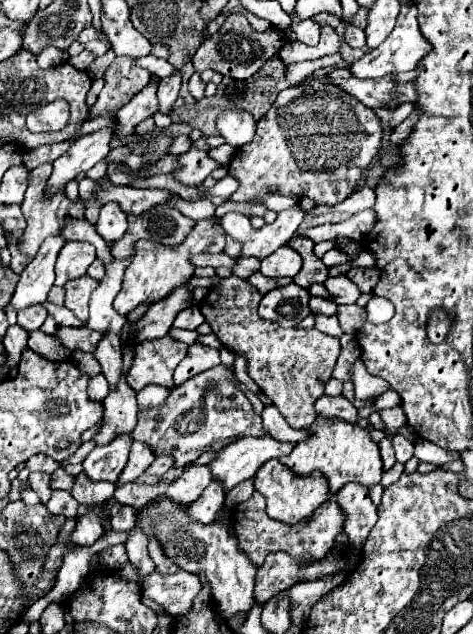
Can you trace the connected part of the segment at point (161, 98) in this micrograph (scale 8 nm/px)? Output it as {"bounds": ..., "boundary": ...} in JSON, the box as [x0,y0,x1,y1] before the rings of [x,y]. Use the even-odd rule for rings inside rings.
{"bounds":[158,71,182,113],"boundary":[[[174,71],[170,77],[162,79],[158,85],[158,103],[160,103],[160,113],[170,113],[172,103],[178,99],[178,91],[182,85],[182,73]]]}

